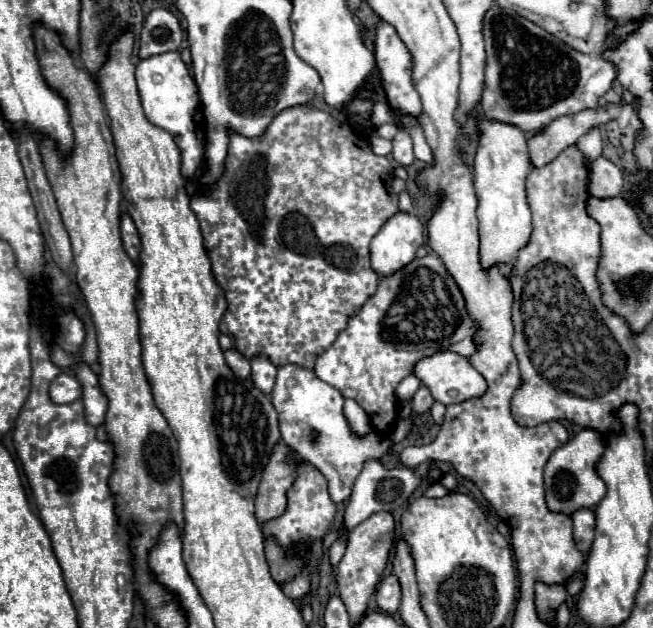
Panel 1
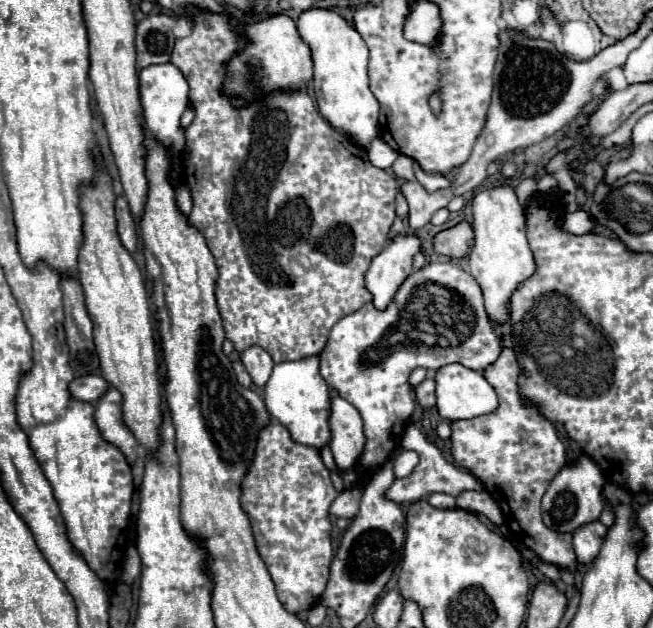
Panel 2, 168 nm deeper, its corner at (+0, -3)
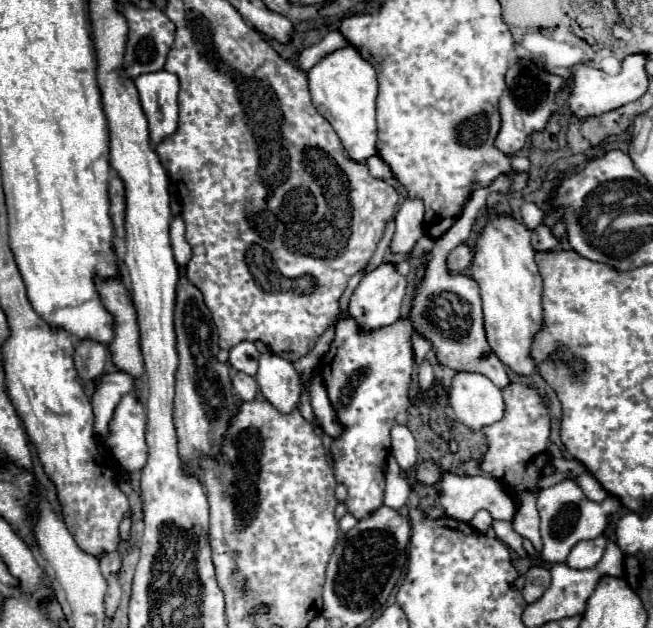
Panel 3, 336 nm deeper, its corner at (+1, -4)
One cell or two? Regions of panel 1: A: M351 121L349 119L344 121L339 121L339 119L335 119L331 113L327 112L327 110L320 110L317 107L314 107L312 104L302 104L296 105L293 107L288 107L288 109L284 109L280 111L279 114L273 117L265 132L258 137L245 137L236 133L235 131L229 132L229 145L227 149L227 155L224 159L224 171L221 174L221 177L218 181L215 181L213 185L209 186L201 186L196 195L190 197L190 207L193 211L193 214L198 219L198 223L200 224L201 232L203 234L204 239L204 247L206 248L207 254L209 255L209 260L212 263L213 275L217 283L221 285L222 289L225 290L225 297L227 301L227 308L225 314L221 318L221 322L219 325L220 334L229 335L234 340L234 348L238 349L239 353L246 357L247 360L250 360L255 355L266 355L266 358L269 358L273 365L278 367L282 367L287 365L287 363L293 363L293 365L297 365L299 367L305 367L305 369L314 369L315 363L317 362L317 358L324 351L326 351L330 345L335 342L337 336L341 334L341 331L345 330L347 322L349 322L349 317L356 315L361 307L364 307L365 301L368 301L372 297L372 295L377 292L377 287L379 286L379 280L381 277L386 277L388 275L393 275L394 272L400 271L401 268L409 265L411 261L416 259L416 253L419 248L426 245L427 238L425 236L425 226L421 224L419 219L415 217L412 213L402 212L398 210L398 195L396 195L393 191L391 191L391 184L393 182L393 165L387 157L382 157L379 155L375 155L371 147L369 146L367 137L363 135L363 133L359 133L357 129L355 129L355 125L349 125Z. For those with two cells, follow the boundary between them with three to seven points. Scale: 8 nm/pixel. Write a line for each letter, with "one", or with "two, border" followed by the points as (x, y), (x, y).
A: two, border (397, 209), (380, 227), (369, 243), (369, 263), (372, 270), (380, 277)

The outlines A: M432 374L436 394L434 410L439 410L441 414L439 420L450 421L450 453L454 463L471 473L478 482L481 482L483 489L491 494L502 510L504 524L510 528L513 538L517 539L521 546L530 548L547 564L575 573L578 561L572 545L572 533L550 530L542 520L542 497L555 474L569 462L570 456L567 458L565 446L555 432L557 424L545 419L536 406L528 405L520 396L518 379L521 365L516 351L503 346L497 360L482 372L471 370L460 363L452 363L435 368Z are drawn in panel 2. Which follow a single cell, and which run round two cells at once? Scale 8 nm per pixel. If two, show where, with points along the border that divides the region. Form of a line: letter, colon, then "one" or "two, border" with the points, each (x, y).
A: two, border (482, 372), (482, 376), (494, 389), (497, 407), (488, 413), (450, 422)

